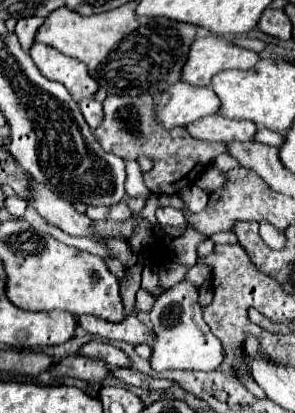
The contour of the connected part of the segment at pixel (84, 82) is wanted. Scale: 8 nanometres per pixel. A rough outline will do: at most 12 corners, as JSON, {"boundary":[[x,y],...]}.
{"boundary":[[34,44],[40,72],[62,82],[76,102],[92,96],[98,82],[86,64]]}

